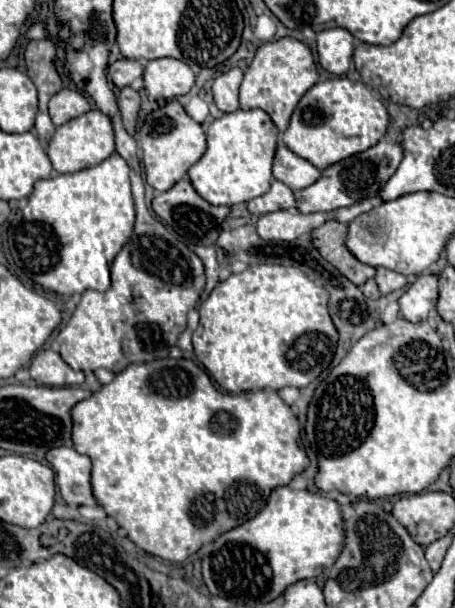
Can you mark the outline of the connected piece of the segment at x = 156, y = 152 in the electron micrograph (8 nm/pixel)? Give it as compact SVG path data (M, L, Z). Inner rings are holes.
M172 100L166 106L152 110L146 116L144 124L136 128L134 136L136 136L138 146L142 148L142 164L146 170L146 182L154 190L160 190L160 192L172 188L180 178L184 178L188 168L196 164L206 152L206 138L204 138L202 126L184 112L178 100Z

